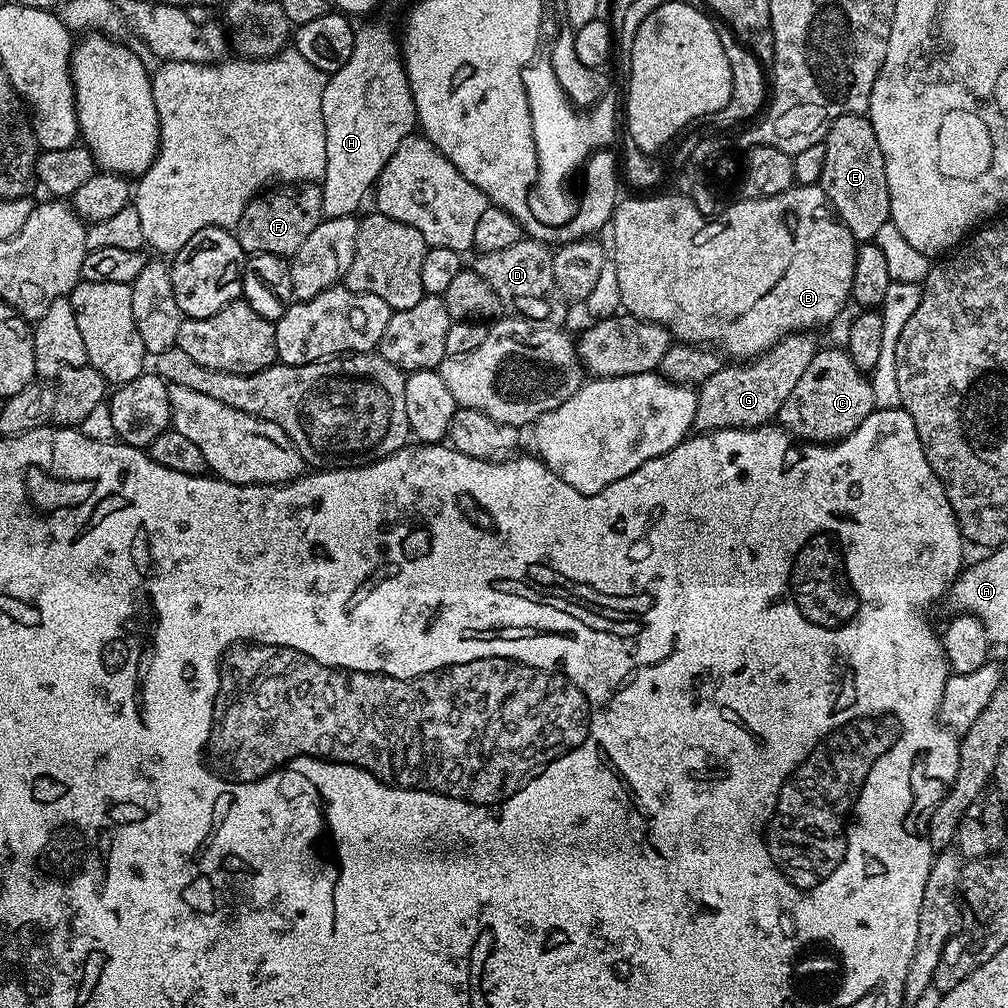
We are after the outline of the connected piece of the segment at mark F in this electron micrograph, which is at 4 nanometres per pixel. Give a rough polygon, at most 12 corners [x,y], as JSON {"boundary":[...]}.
{"boundary":[[319,183],[253,196],[234,235],[291,258],[323,216]]}

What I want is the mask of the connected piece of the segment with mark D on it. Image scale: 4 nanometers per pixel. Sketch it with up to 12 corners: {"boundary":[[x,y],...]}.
{"boundary":[[522,238],[479,253],[474,271],[509,313],[560,326],[545,241]]}

